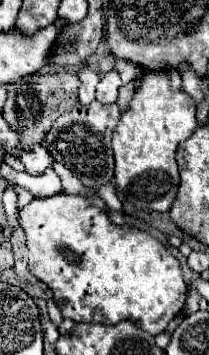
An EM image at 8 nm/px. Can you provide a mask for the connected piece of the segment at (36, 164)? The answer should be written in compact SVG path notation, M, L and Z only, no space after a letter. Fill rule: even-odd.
M37 144L35 148L23 152L21 156L21 164L25 166L25 172L39 176L43 174L47 168L53 168L53 158L49 154L49 150L43 144Z

